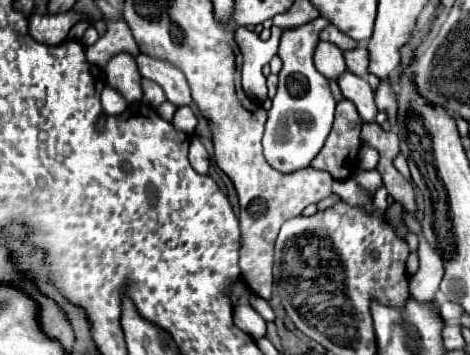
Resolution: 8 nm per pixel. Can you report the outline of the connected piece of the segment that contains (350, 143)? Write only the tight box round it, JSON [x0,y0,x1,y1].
[311,100,363,180]

